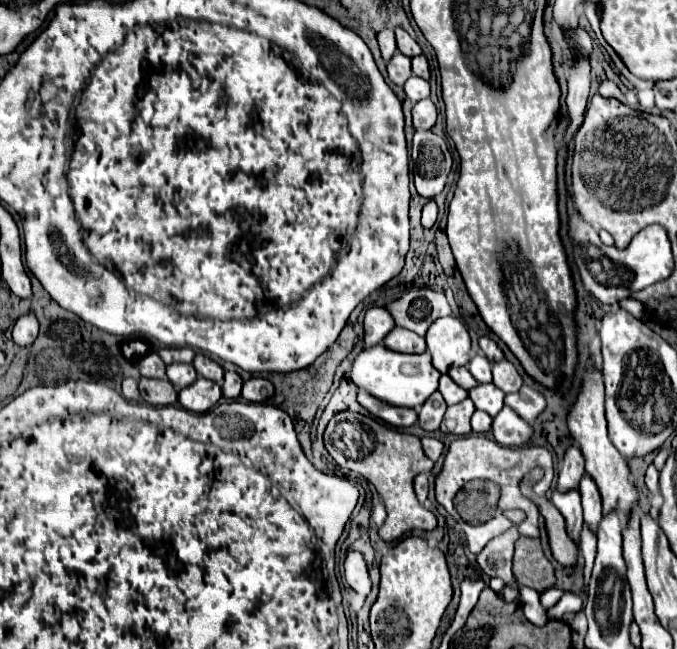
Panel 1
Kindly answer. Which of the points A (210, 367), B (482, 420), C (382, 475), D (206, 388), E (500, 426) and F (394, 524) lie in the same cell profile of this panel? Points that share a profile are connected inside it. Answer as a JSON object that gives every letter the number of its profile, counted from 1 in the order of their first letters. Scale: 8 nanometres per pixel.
{"A":1,"B":2,"C":3,"D":4,"E":5,"F":3}

